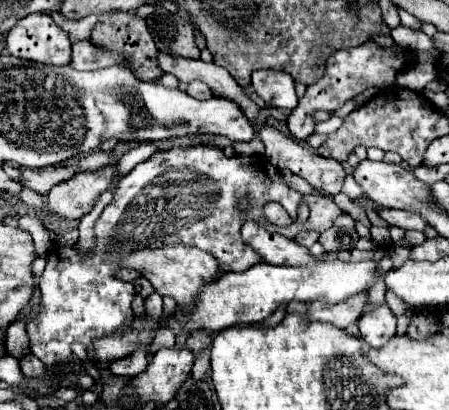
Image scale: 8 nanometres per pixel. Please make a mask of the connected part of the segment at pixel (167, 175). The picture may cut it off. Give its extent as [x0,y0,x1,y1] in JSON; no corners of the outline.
[26,144,344,368]

